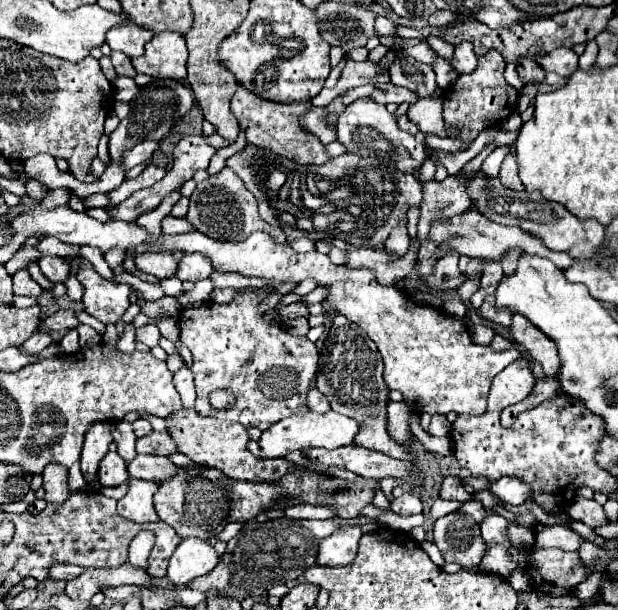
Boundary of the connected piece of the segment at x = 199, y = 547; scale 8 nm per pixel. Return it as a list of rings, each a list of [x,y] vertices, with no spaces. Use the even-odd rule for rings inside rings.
[[[199,538],[183,540],[169,560],[167,578],[173,586],[185,586],[193,578],[209,574],[219,564],[219,554]]]

